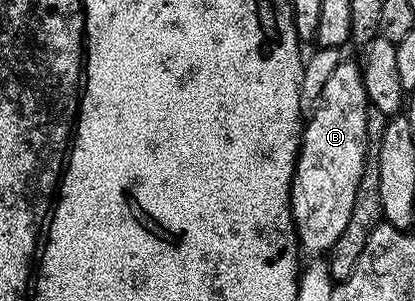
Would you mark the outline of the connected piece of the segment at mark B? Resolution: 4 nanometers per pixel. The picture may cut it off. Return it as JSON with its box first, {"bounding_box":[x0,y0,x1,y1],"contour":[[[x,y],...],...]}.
{"bounding_box":[291,58,367,258],"contour":[[[347,58],[340,59],[337,70],[333,70],[333,75],[325,82],[325,90],[321,90],[321,102],[317,106],[317,114],[306,117],[303,126],[303,141],[299,147],[299,157],[295,163],[295,173],[293,174],[293,182],[291,183],[291,217],[295,219],[295,234],[299,237],[299,246],[304,253],[308,252],[308,257],[319,258],[324,254],[330,253],[333,245],[337,242],[337,238],[341,238],[341,234],[345,231],[345,226],[349,222],[349,214],[353,214],[353,202],[357,198],[357,190],[359,183],[363,177],[363,167],[367,161],[367,95],[365,94],[365,82],[363,81],[363,70],[358,63],[355,64]]]}

